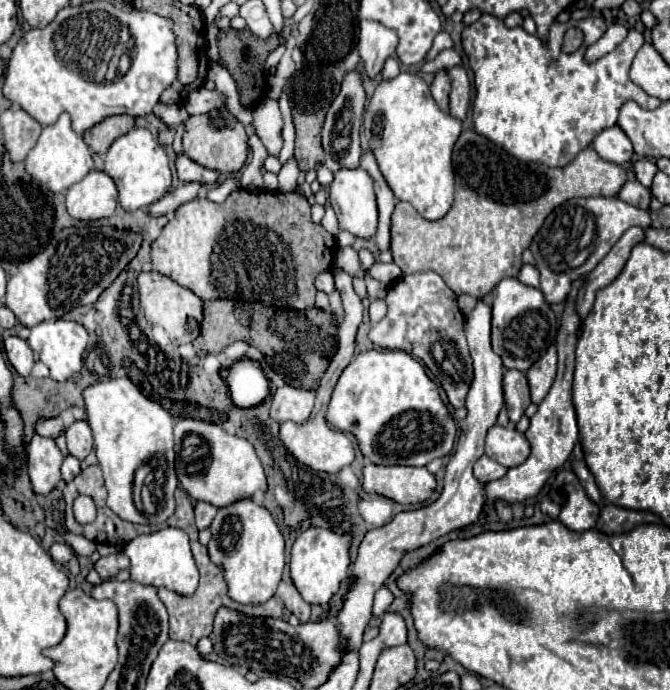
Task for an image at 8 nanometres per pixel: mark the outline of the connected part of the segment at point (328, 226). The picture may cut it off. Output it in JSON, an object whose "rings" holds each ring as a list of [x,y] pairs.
{"rings":[[[329,202],[325,204],[325,218],[323,218],[323,222],[321,222],[321,226],[335,238],[337,234],[339,234],[339,224],[337,224],[337,216],[335,216],[335,212],[333,212],[333,208],[329,206]]]}

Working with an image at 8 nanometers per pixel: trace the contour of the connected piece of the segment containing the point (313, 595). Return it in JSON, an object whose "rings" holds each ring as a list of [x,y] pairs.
{"rings":[[[309,528],[295,540],[291,548],[289,572],[295,588],[305,598],[305,602],[319,604],[319,606],[329,604],[329,600],[339,590],[339,584],[347,578],[347,570],[351,564],[349,544],[351,544],[349,534],[339,536],[333,530],[325,530],[325,528]]]}

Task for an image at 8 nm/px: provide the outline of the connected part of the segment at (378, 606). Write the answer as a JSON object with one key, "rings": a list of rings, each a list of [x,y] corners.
{"rings":[[[381,586],[379,590],[377,590],[377,594],[375,594],[375,602],[373,602],[373,616],[375,618],[379,618],[381,614],[385,614],[387,612],[387,608],[391,606],[391,602],[393,602],[393,592],[387,588],[387,586]]]}

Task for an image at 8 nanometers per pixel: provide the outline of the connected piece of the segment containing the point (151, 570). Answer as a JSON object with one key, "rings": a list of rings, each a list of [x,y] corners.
{"rings":[[[165,528],[159,530],[155,534],[143,534],[137,536],[135,540],[131,540],[123,552],[131,558],[131,580],[139,582],[139,584],[149,584],[149,586],[165,586],[173,592],[177,592],[179,596],[189,596],[195,594],[197,590],[197,582],[199,582],[199,572],[189,548],[189,538],[183,530],[179,528]]]}

